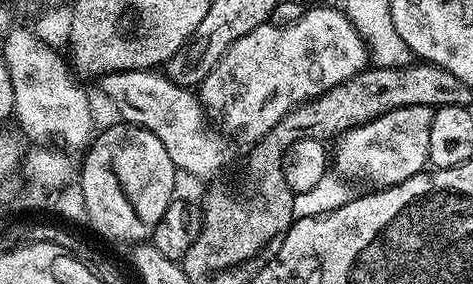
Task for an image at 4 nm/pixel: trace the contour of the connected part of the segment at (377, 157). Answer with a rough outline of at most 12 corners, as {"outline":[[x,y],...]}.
{"outline":[[400,107],[341,132],[345,181],[394,187],[426,170],[434,108]]}

